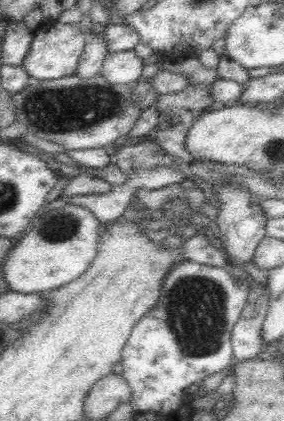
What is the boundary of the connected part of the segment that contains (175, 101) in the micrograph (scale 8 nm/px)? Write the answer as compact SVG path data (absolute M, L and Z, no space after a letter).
M189 85L177 93L159 94L156 97L156 109L159 113L167 109L189 109L196 113L213 108L212 97L208 87L210 85Z

